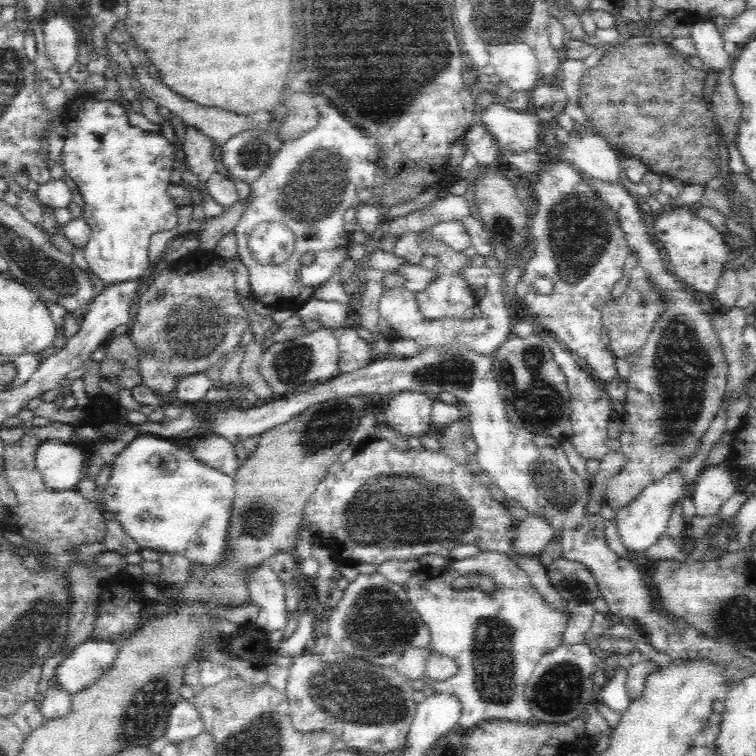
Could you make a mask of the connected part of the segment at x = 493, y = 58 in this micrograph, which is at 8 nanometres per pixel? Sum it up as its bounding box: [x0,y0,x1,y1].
[487,42,539,94]

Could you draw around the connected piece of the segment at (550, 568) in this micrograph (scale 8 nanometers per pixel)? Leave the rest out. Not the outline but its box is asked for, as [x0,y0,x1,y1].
[547,556,600,604]

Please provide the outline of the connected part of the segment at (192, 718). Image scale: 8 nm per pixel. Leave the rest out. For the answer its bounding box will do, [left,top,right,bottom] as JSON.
[166,699,205,743]

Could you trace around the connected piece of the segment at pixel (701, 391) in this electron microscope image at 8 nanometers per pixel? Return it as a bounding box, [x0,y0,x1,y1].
[590,179,728,511]

